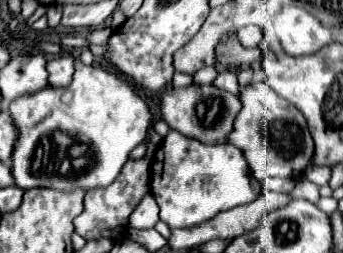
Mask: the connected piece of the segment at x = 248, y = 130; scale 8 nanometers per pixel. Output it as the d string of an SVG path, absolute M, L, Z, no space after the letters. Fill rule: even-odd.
M253 81L249 87L243 87L239 99L243 109L241 115L237 115L237 125L233 135L229 135L229 143L243 151L253 177L259 181L267 177L301 177L301 171L311 165L313 157L313 139L301 111L281 99L263 81Z

